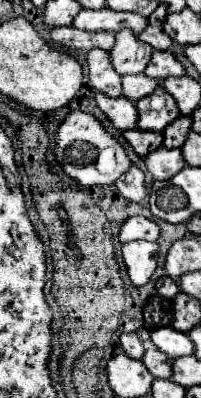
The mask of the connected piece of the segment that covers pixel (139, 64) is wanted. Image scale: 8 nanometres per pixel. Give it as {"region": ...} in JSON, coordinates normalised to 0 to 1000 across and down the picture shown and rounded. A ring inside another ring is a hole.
{"region":[[[617,70],[577,85],[577,111],[557,121],[557,161],[587,186],[706,186],[756,146],[756,116],[687,101],[687,90]]]}

